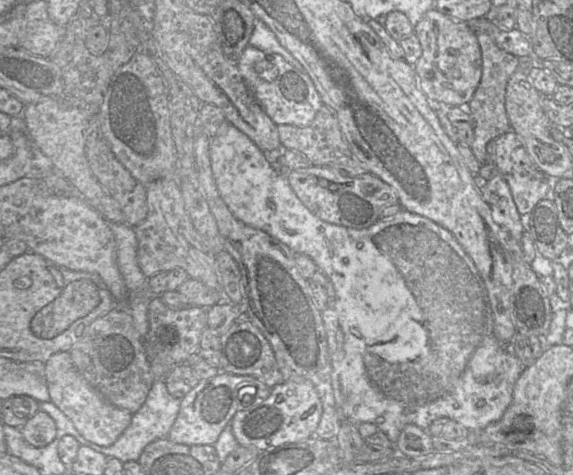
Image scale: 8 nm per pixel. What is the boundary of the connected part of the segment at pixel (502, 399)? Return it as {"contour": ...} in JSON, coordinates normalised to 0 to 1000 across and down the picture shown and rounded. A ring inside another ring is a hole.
{"contour":[[[396,255],[368,293],[365,320],[375,387],[407,453],[426,472],[459,484],[485,503],[511,531],[543,541],[555,568],[579,592],[586,627],[571,651],[562,655],[562,674],[579,768],[579,813],[606,884],[620,893],[644,888],[658,895],[689,937],[710,893],[724,893],[738,905],[747,905],[757,884],[780,878],[798,886],[822,909],[836,907],[878,876],[894,846],[897,811],[920,773],[897,747],[892,728],[881,728],[866,714],[860,701],[859,648],[846,596],[825,547],[787,488],[757,465],[707,440],[684,457],[667,459],[635,482],[609,480],[564,465],[522,421],[499,373],[476,356],[462,335],[459,318],[431,284]]]}

